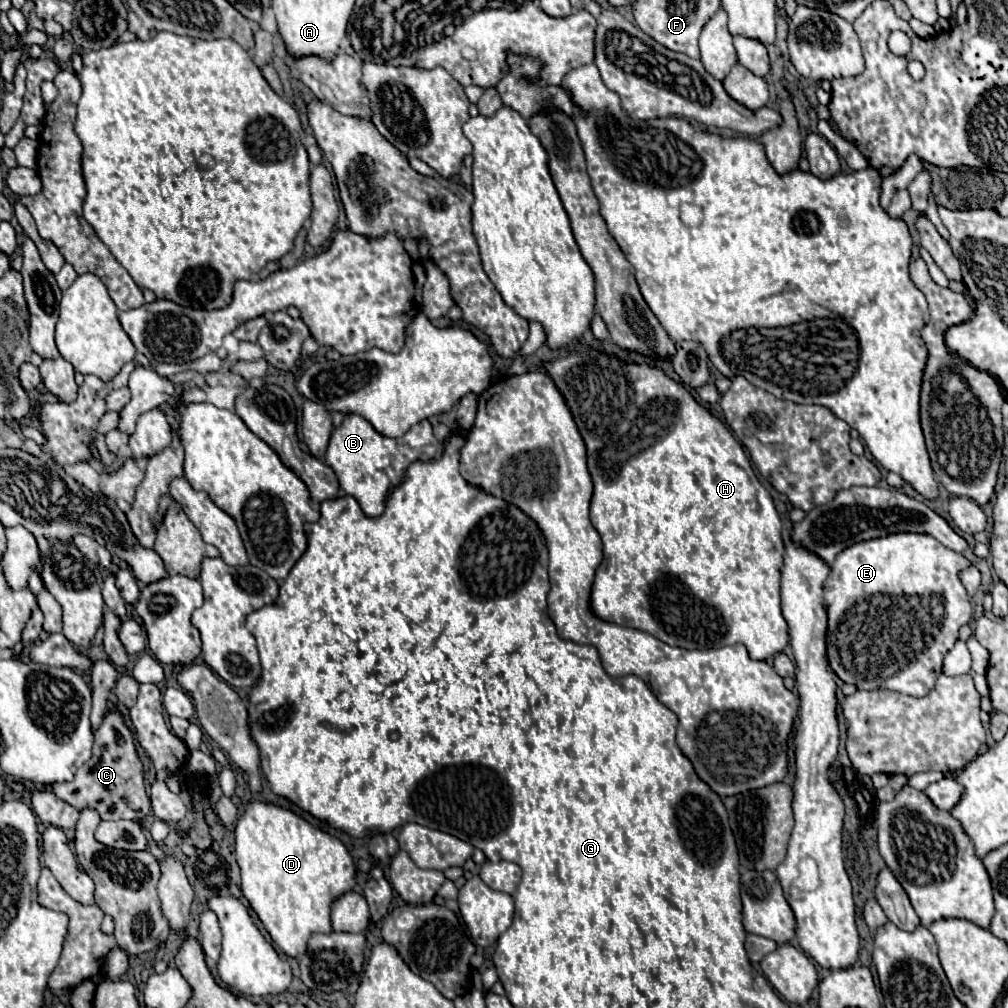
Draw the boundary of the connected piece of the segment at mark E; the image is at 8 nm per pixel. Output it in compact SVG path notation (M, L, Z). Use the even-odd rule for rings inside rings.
M893 533L843 549L831 565L823 595L829 615L827 655L837 677L857 685L857 689L895 689L915 697L929 693L941 673L945 653L959 639L959 627L973 617L967 591L959 579L961 569L969 565L967 557L921 533Z

